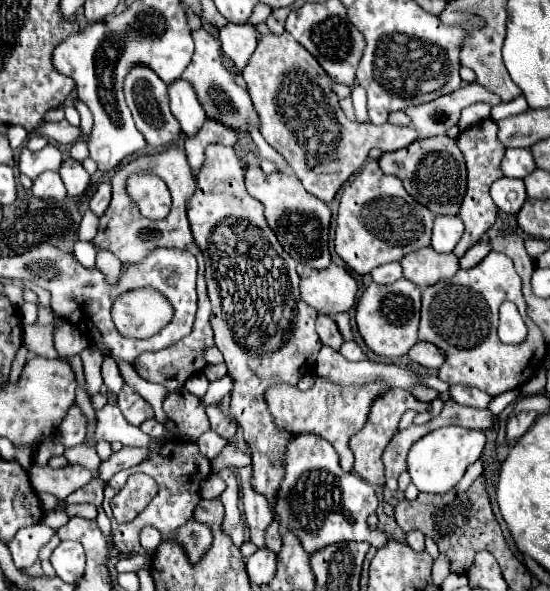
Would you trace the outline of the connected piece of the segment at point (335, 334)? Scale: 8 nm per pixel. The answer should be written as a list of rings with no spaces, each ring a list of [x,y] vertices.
[[[319,315],[315,325],[317,325],[317,333],[319,333],[323,345],[329,345],[333,349],[339,349],[343,345],[343,337],[341,337],[335,321],[329,315]]]

